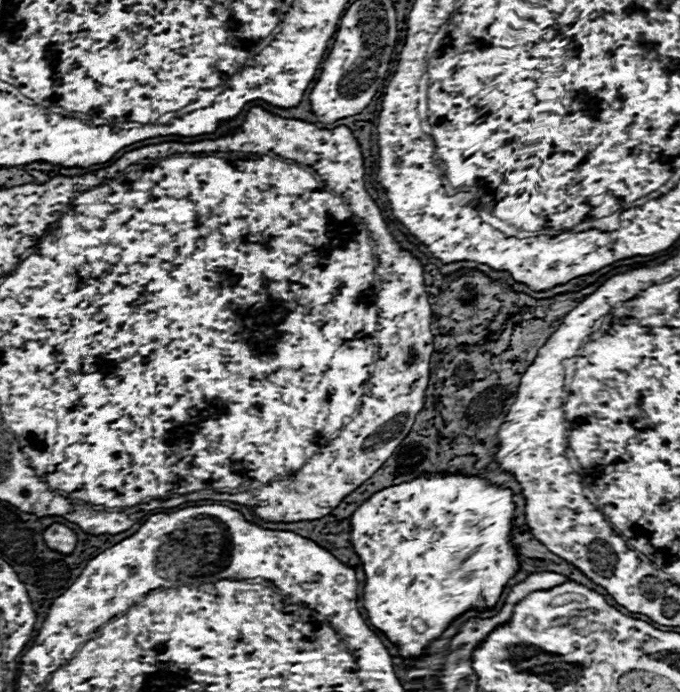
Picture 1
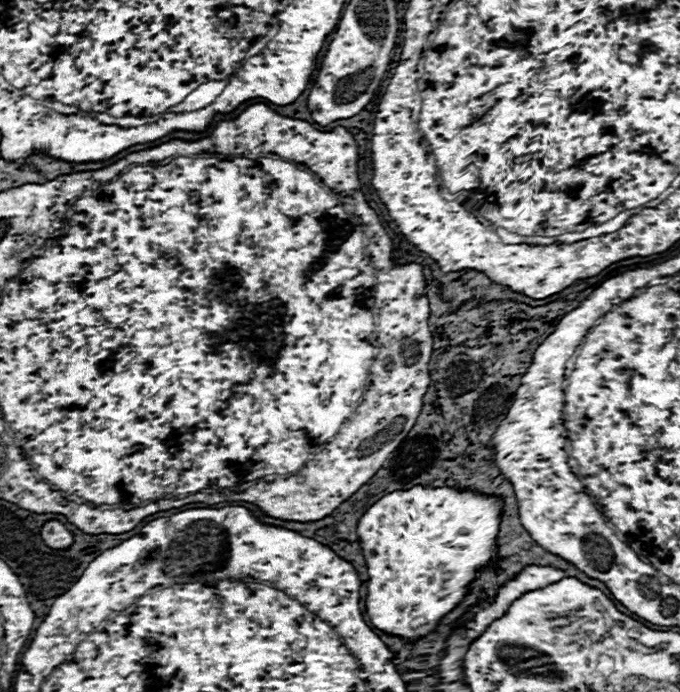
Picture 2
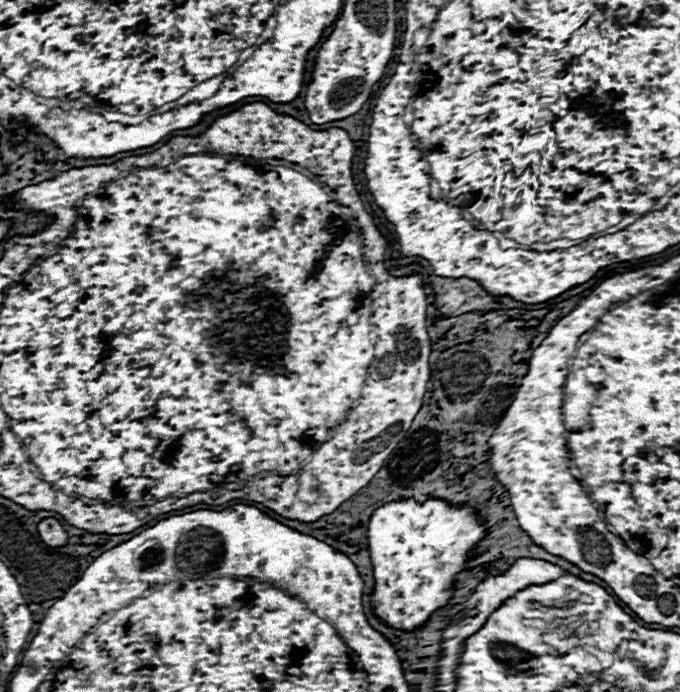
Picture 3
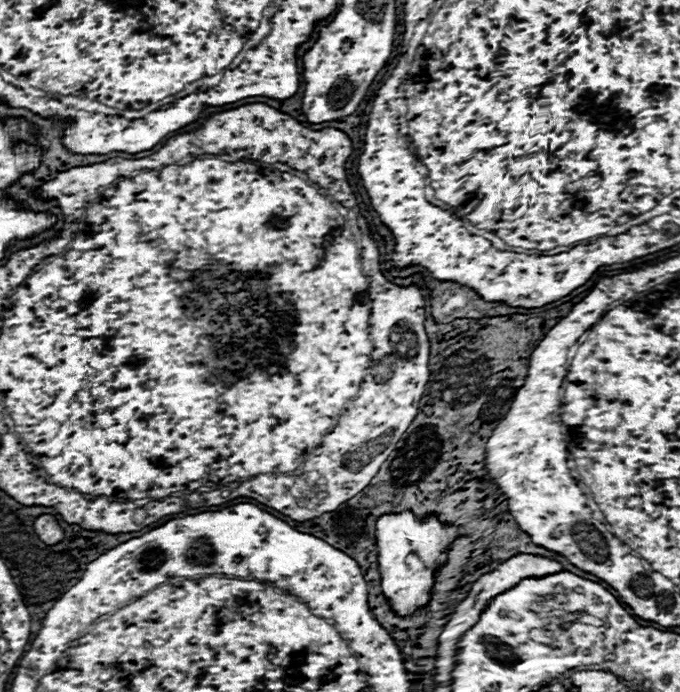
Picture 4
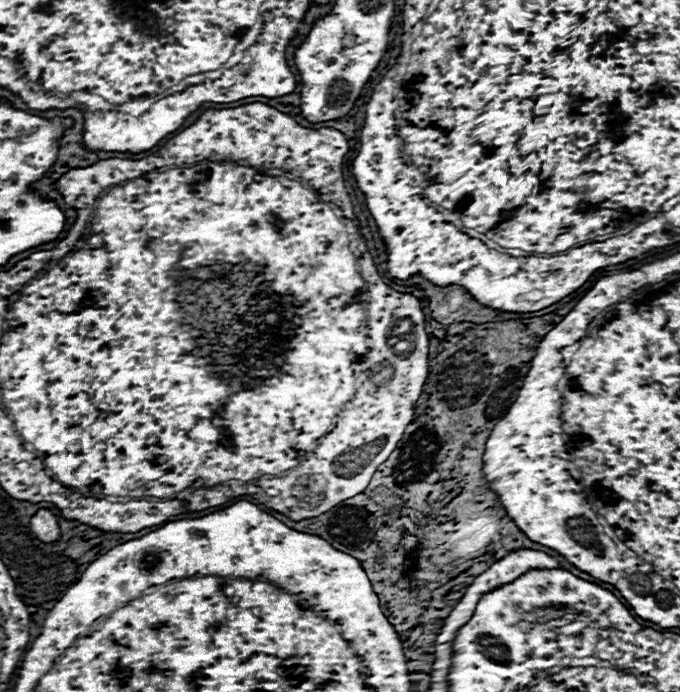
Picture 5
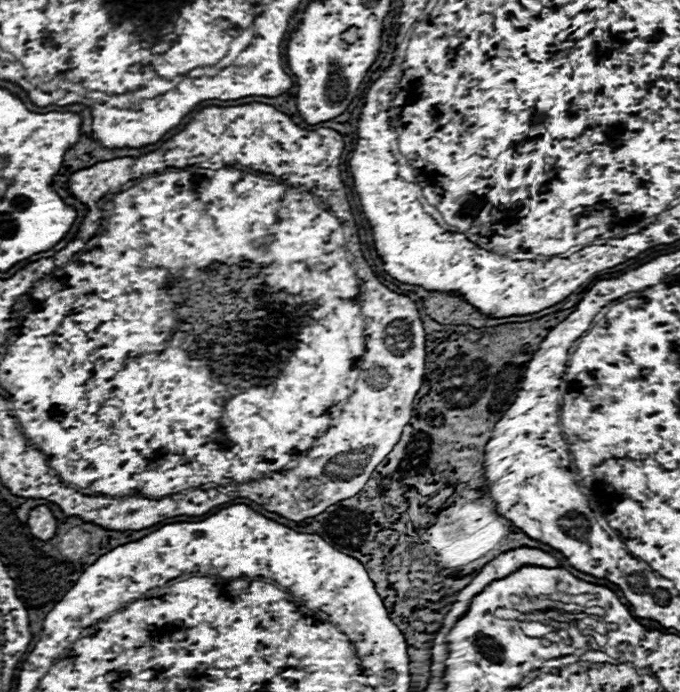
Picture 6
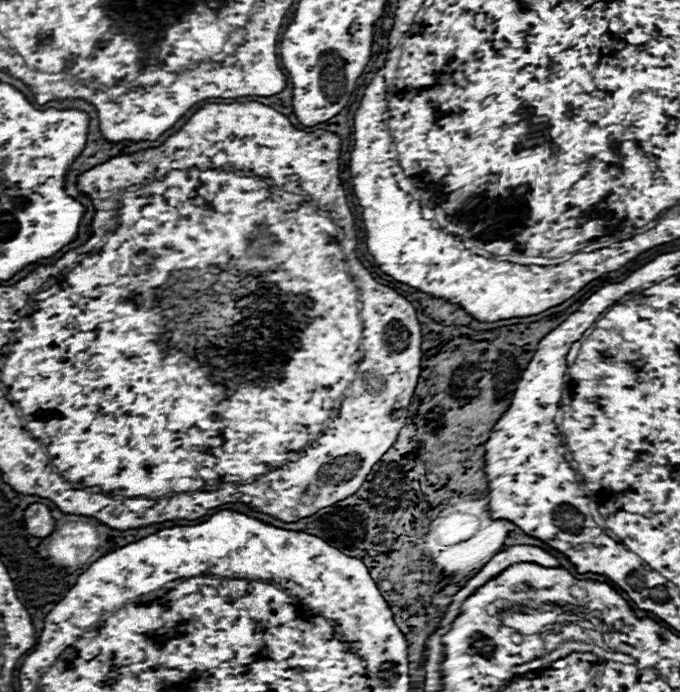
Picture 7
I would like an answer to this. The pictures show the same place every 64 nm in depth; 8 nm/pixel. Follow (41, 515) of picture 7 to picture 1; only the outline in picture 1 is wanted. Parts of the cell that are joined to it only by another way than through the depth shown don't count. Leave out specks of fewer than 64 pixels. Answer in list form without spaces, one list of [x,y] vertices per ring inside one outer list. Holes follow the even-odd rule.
[[[52,524],[50,528],[46,528],[44,540],[52,550],[56,550],[60,554],[72,554],[76,548],[76,542],[78,542],[76,534],[62,524]]]

